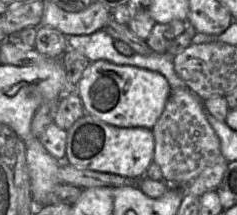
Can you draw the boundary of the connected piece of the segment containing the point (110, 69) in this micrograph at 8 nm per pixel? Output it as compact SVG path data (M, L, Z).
M106 60L91 62L76 92L85 113L117 127L152 129L161 116L171 87L160 73L135 66L121 66Z

